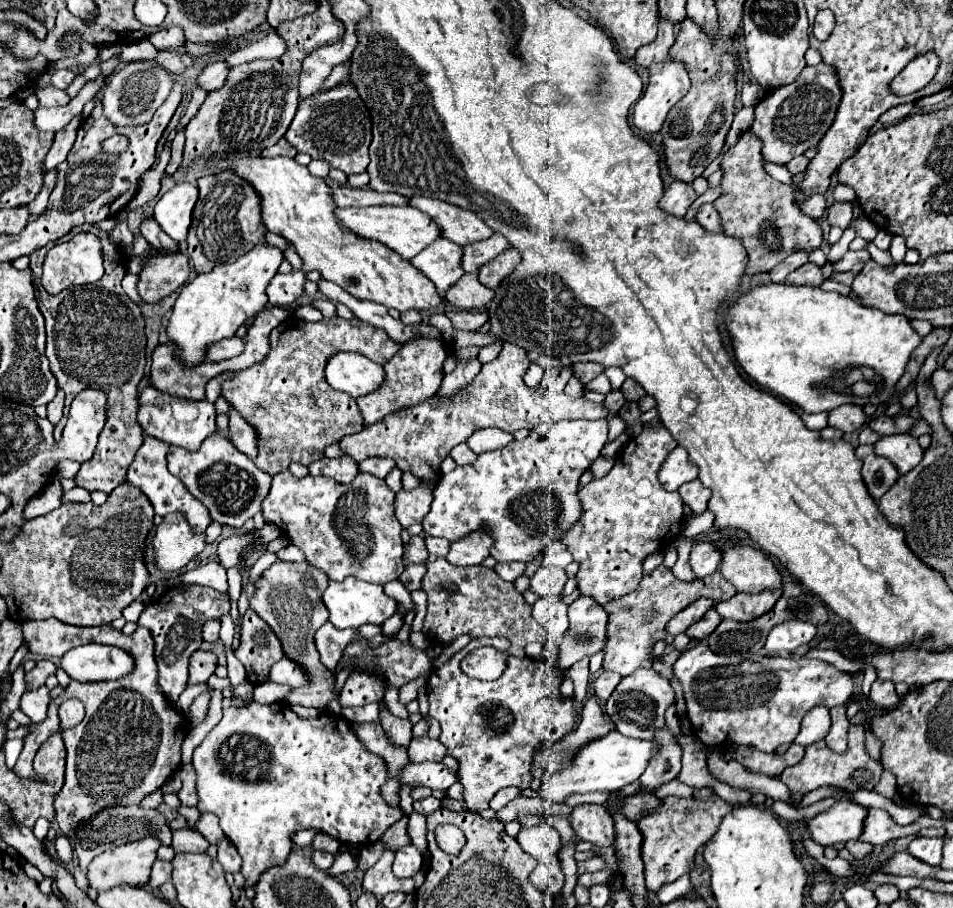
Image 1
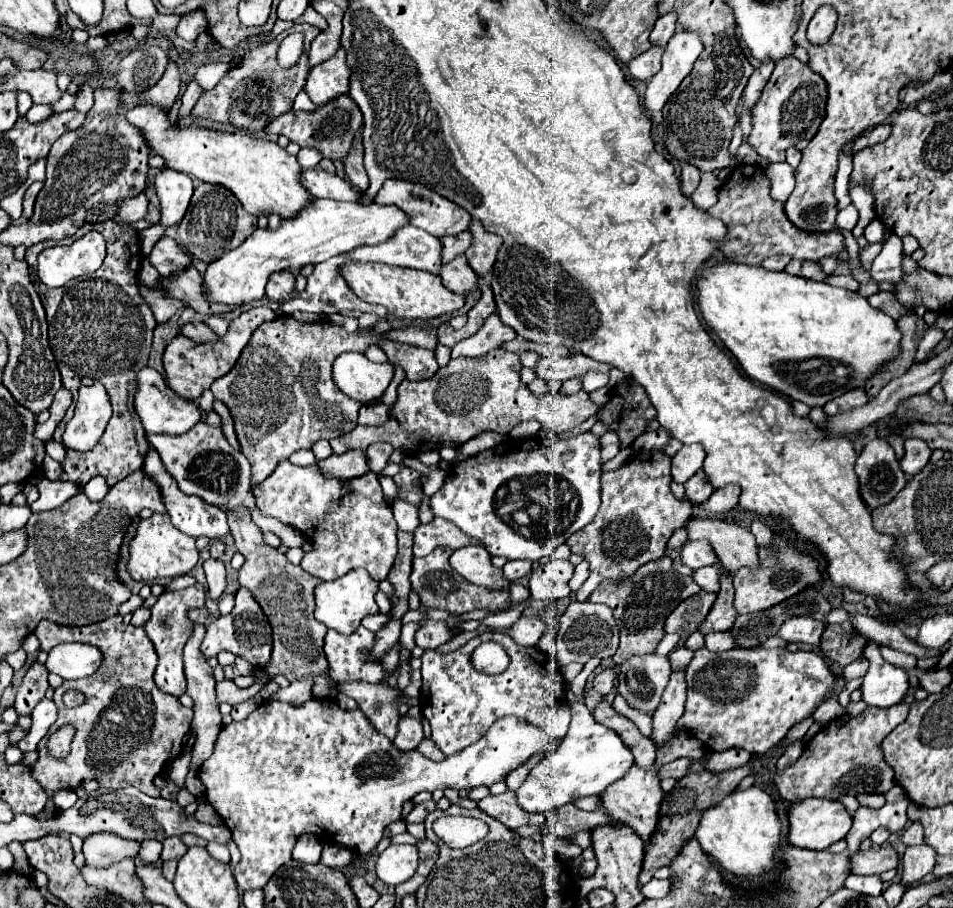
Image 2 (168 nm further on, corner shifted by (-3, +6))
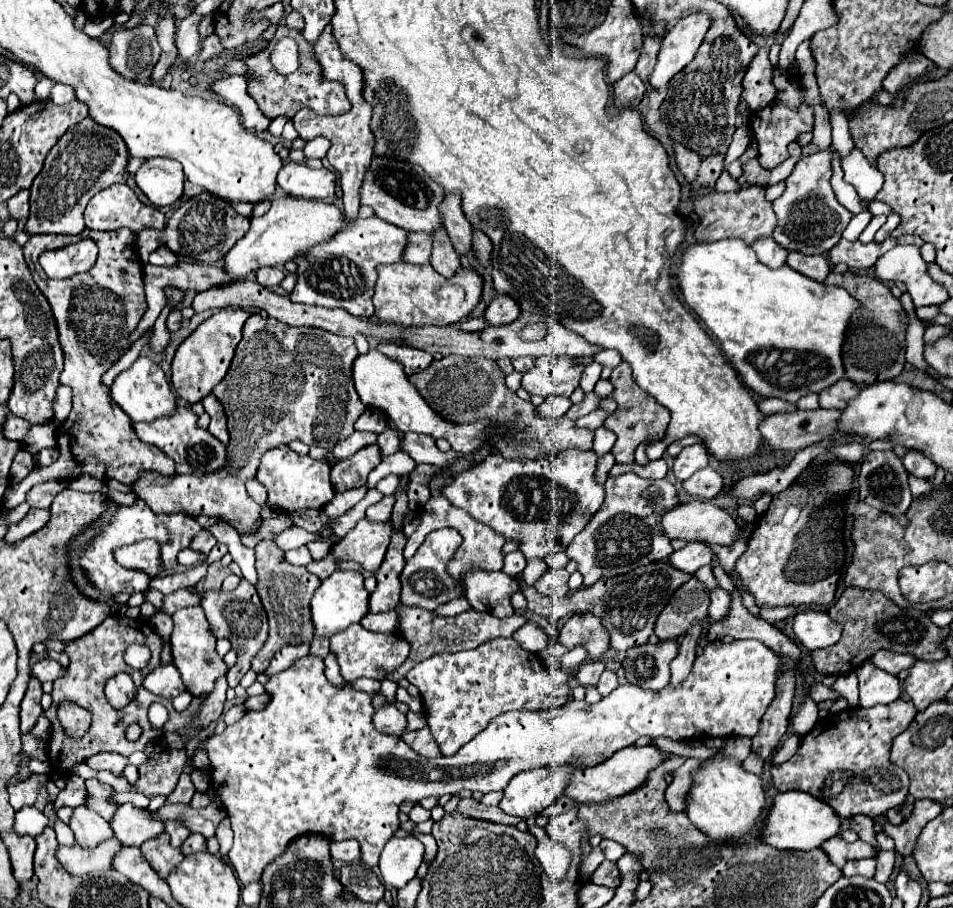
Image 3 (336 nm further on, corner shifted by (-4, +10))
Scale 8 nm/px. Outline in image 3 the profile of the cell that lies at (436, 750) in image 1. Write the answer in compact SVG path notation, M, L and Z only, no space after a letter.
M387 704L383 708L379 708L373 714L373 724L379 732L383 734L395 734L395 736L403 736L405 728L407 728L407 718L405 714L401 714L395 706Z

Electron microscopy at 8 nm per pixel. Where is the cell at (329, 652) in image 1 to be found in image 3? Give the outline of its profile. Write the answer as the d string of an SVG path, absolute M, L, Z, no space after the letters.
M355 624L331 638L331 652L337 656L341 676L347 682L357 680L361 676L373 678L373 680L385 680L387 674L395 672L407 660L409 644L401 634L397 636L393 632L389 632L389 634L371 632L371 630L365 630L361 624Z

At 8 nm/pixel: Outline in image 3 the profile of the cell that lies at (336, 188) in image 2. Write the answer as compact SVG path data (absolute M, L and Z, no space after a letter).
M287 162L277 176L279 186L287 194L313 198L313 200L335 198L337 190L335 180L337 180L335 174L327 168L311 170L307 164L297 164L297 162Z

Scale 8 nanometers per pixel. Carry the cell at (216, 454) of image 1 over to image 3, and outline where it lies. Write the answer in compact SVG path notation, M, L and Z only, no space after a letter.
M179 406L179 414L171 418L159 418L159 422L137 422L133 424L137 436L147 442L155 444L159 450L163 450L169 458L175 460L177 474L193 474L193 476L205 476L219 472L227 464L227 448L221 444L209 430L197 426L197 414L185 406Z

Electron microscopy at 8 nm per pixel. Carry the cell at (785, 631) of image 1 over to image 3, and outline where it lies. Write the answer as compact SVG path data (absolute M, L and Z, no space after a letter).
M803 610L793 618L795 638L809 650L827 648L841 638L843 626L833 622L827 612L821 610Z

